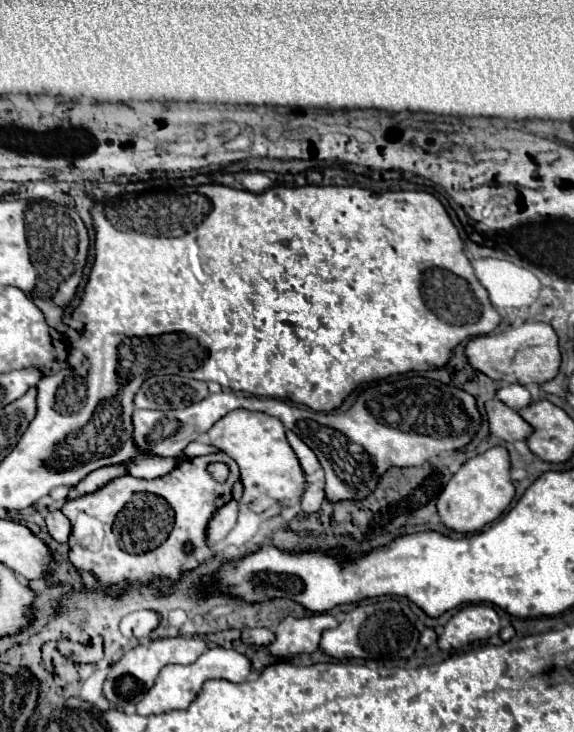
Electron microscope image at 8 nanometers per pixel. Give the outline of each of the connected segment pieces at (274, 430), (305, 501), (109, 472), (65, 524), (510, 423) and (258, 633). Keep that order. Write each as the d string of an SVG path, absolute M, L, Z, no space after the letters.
M240 409L224 415L224 419L214 423L208 431L208 437L214 447L228 453L238 463L244 485L242 503L250 511L264 513L270 507L288 509L300 501L306 487L306 473L286 439L280 419L260 411Z
M316 481L316 483L310 483L306 487L306 493L302 497L302 509L300 509L300 515L302 517L308 517L308 515L314 515L320 505L324 501L324 483L322 481Z
M106 465L100 467L92 473L88 473L78 485L72 485L68 491L68 499L78 499L82 495L90 495L96 493L98 489L102 489L106 483L114 481L116 477L122 477L128 473L128 465Z
M52 511L46 517L46 525L48 525L48 533L58 541L58 543L68 543L68 537L72 533L72 525L70 521L62 515L62 511Z
M492 399L486 403L488 423L492 435L504 441L526 441L532 435L532 427L520 417L520 413L500 399Z
M244 629L242 631L242 641L246 645L256 645L256 647L268 647L274 641L274 633L270 629Z

